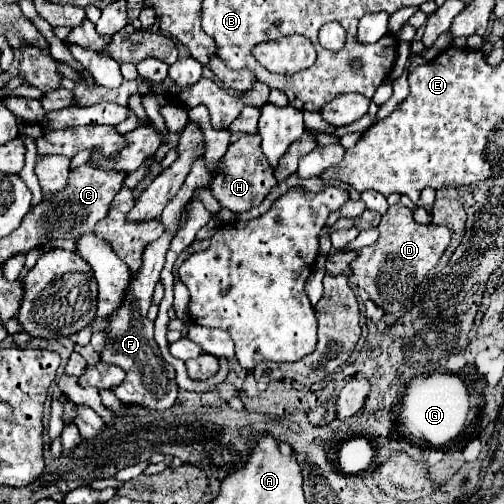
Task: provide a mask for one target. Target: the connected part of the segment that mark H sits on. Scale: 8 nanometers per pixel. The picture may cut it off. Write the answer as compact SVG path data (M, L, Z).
M243 134L239 140L229 144L225 156L219 160L219 172L211 184L211 192L223 208L231 212L247 212L253 206L259 206L275 184L273 168L261 152L259 134Z

